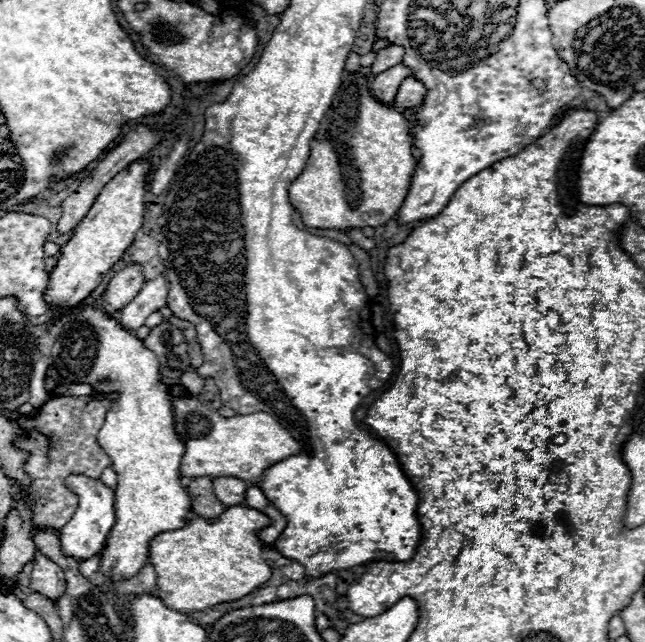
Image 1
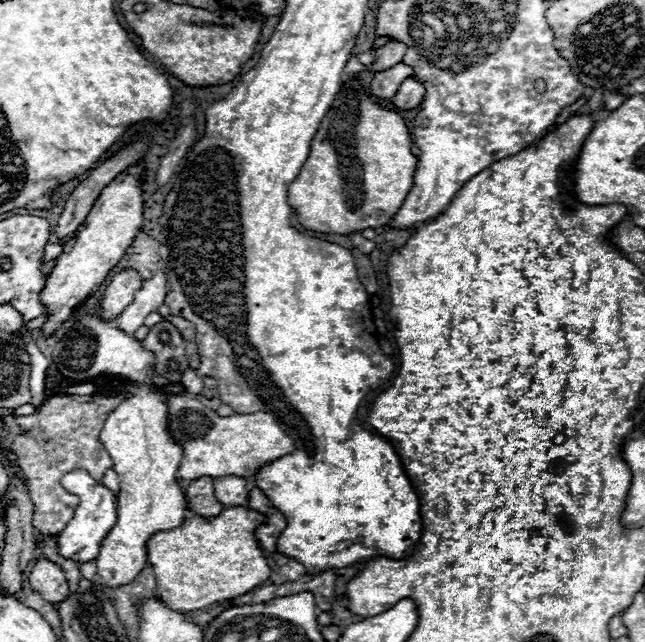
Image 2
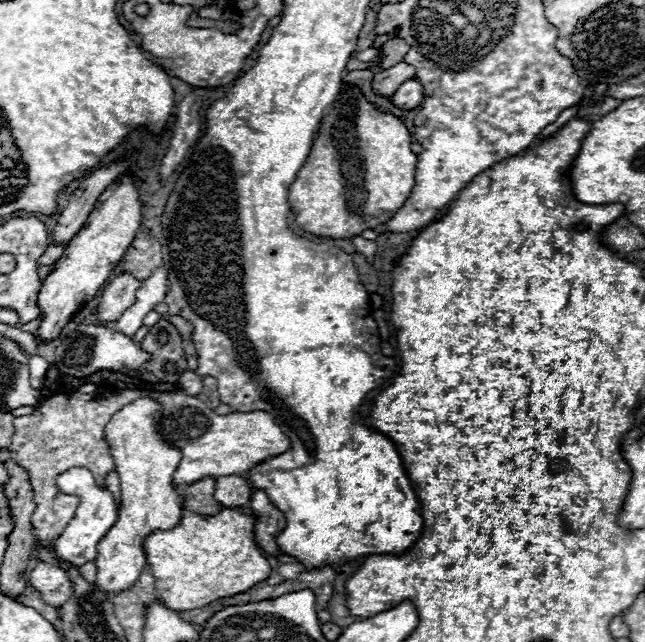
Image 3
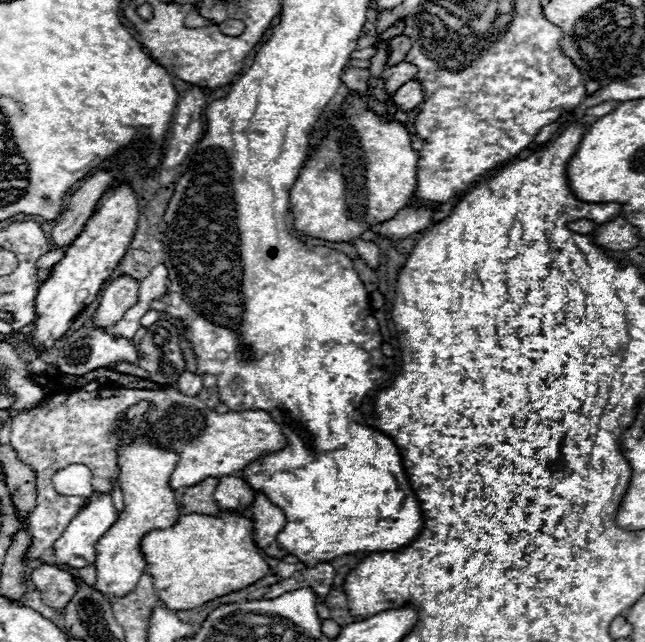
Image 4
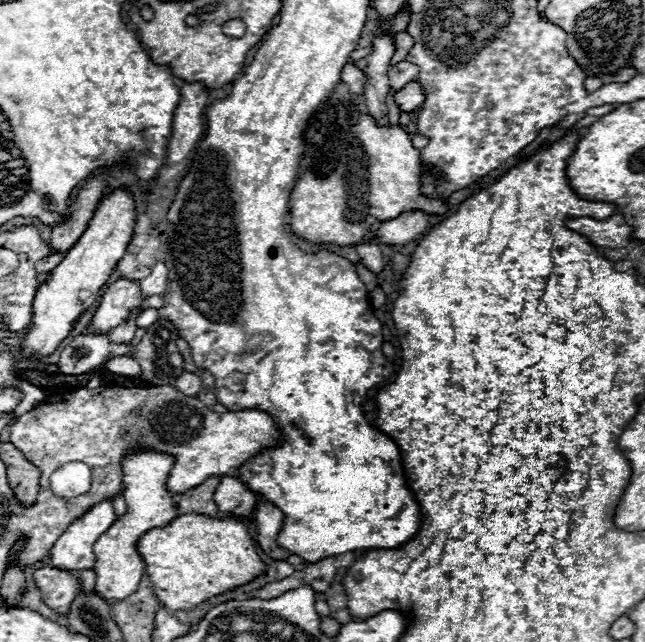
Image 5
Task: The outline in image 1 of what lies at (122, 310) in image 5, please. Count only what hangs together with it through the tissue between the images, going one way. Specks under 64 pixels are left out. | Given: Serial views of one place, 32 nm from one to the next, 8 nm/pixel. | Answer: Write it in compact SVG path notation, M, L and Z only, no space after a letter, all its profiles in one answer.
M124 266L118 270L104 294L104 308L110 314L120 312L144 286L144 276L142 276L142 266Z

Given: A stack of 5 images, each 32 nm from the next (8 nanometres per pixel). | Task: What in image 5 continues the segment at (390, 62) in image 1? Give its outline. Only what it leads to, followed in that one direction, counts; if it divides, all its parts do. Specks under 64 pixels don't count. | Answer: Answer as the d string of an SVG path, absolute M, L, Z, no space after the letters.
M400 32L398 36L394 36L396 52L392 54L392 66L398 64L398 62L402 62L402 60L406 58L406 54L408 54L410 48L412 48L412 44L414 44L414 40L412 40L412 36L406 34L406 32Z

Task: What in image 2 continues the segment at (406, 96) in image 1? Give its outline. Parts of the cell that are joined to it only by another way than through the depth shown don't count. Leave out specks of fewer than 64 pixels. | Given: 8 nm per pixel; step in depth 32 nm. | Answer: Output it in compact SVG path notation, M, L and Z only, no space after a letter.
M408 78L404 84L400 84L400 92L396 94L394 102L398 102L398 98L400 98L400 108L404 108L404 110L416 108L416 106L420 106L424 94L426 94L426 90L424 90L422 82L418 82L416 78Z

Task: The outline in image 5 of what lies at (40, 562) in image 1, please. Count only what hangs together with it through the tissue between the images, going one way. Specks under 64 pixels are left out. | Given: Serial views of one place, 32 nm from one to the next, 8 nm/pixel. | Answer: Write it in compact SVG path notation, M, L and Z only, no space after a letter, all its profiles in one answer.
M42 566L34 572L34 582L42 592L42 602L52 606L58 614L66 614L72 600L80 592L80 580L74 574L64 574L62 570Z

